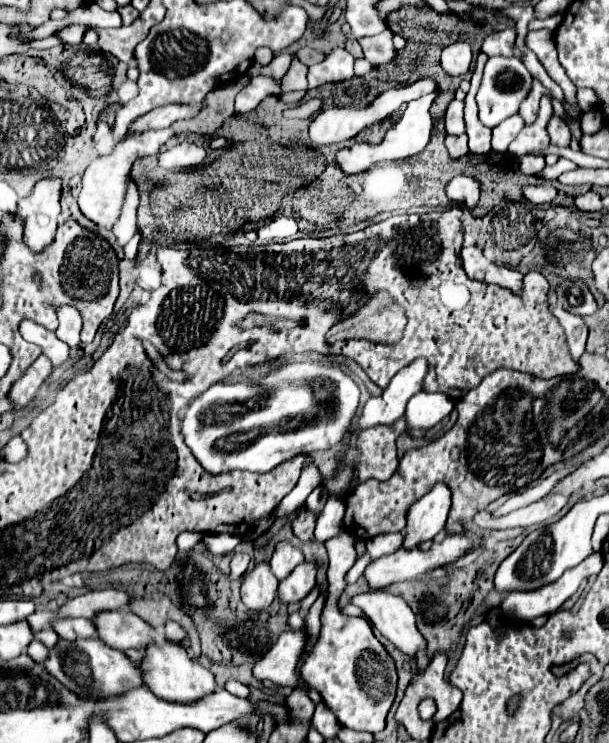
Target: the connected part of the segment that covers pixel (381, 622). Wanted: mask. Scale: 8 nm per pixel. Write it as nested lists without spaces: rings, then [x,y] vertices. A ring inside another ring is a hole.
[[[370,592],[354,596],[352,604],[362,608],[372,626],[406,656],[418,658],[418,654],[426,652],[426,640],[416,628],[414,612],[400,596],[392,596],[388,592]]]

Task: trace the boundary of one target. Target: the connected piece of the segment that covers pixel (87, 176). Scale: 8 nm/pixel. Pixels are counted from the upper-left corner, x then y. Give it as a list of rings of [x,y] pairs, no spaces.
[[[164,128],[164,130],[148,130],[144,134],[138,134],[138,136],[130,136],[126,138],[124,142],[116,144],[116,148],[106,154],[106,156],[98,156],[84,172],[82,176],[82,192],[78,196],[78,206],[80,206],[80,212],[92,220],[96,226],[100,228],[106,228],[106,230],[112,230],[112,226],[116,224],[116,220],[120,218],[120,212],[122,212],[122,204],[124,204],[124,196],[126,196],[126,190],[128,190],[128,182],[126,180],[126,174],[130,174],[130,168],[134,164],[136,158],[142,158],[142,156],[150,156],[150,154],[158,154],[160,146],[172,136],[174,132],[170,128]]]

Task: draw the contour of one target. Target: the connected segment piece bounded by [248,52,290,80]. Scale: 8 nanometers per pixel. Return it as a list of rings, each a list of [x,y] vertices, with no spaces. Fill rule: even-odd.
[[[282,52],[282,54],[276,54],[270,64],[252,64],[248,68],[248,76],[250,78],[254,78],[254,76],[270,76],[270,78],[278,80],[288,72],[288,68],[290,68],[290,54]]]

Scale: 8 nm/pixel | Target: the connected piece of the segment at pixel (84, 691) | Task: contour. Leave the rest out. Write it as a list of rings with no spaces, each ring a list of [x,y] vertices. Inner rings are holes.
[[[98,638],[76,640],[76,642],[60,640],[58,646],[50,650],[50,656],[46,660],[46,670],[68,690],[72,690],[76,696],[84,700],[116,698],[122,696],[122,692],[146,686],[142,680],[144,676],[140,672],[140,666],[132,662],[122,650],[114,650]]]

